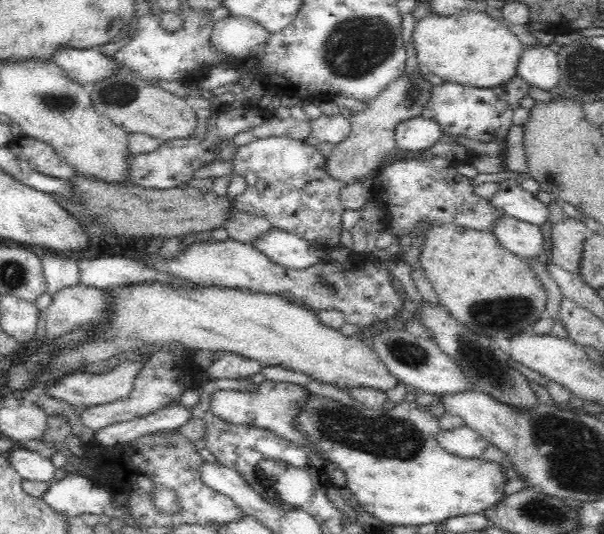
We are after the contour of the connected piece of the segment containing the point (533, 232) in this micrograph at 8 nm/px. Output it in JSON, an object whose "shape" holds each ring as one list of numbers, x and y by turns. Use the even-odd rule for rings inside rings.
{"shape":[[500,216,490,231,500,247,521,258,534,258,544,246,538,225,516,218]]}

